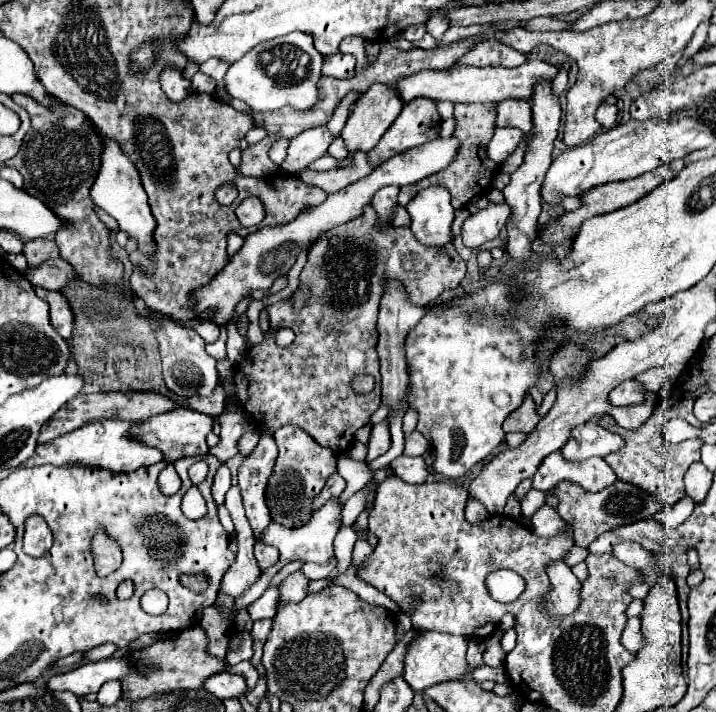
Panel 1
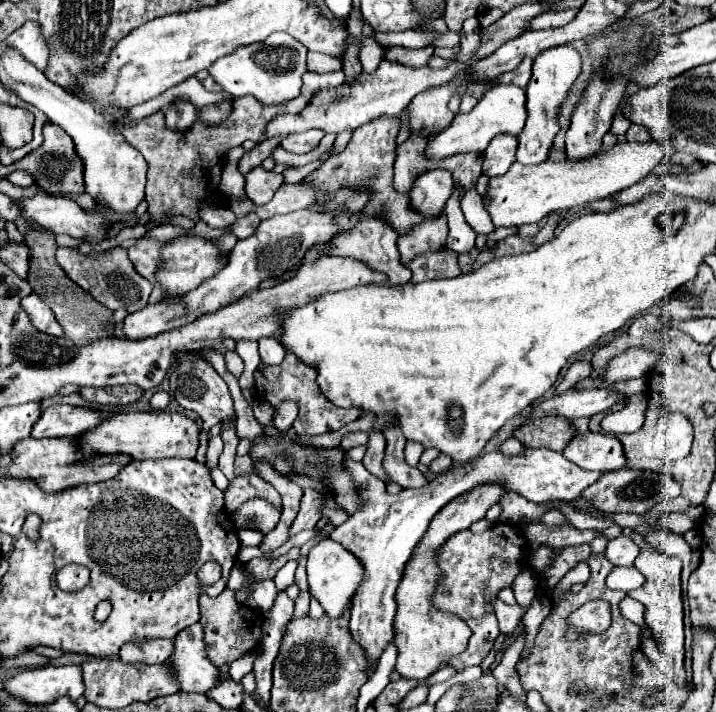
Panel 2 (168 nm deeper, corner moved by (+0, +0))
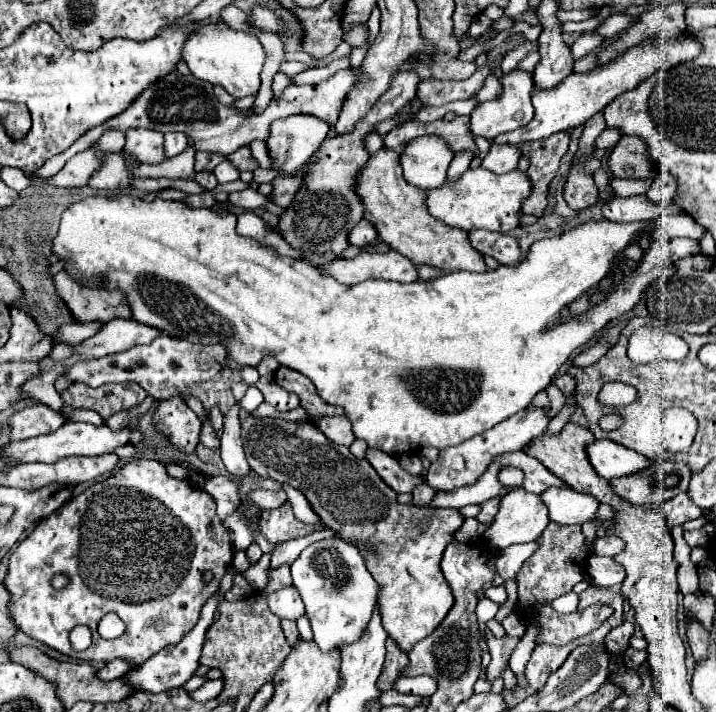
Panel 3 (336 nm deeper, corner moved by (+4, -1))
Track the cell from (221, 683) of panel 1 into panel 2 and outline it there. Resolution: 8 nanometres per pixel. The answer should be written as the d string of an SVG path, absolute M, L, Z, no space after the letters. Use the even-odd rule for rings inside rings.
M200 624L188 626L176 636L176 650L168 662L174 666L178 684L184 692L206 694L220 684L220 670L206 656Z

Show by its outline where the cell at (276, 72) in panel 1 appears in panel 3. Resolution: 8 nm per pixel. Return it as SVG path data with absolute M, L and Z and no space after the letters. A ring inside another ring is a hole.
M220 19L220 25L204 25L204 29L196 29L196 33L192 33L192 37L188 37L188 41L184 43L184 63L188 65L190 73L196 79L210 81L214 85L222 85L236 99L258 93L258 89L260 89L260 69L264 65L264 59L266 59L266 53L264 53L264 47L262 47L262 43L258 41L256 35L246 33L246 31L236 31L230 25L226 25L222 19Z

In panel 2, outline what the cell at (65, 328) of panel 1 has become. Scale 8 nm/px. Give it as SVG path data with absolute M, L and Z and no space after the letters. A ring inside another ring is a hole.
M36 294L26 296L22 300L22 306L26 308L26 312L32 318L32 324L40 332L46 332L46 334L52 334L52 336L62 336L62 328L60 328L56 316L52 316L52 310L44 304L44 300L40 300L40 296L36 296Z

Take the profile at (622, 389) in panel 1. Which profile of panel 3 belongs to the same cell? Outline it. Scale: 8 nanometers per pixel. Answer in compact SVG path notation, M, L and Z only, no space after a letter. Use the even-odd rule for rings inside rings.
M528 407L528 409L512 415L510 419L502 421L502 425L496 425L494 429L488 429L482 435L476 435L456 447L448 447L448 449L440 451L440 457L428 467L426 483L432 485L434 491L452 491L452 489L458 489L464 485L472 485L472 481L478 481L480 475L484 473L484 469L488 465L492 465L492 461L496 457L500 457L504 453L520 451L534 437L542 435L544 429L548 427L548 421L550 421L550 413L546 413L546 409Z

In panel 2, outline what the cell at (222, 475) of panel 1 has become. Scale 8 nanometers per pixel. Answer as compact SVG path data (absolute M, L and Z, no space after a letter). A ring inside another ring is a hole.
M214 436L208 440L208 448L206 448L206 466L210 470L218 466L220 454L222 454L222 440L220 440L220 436Z

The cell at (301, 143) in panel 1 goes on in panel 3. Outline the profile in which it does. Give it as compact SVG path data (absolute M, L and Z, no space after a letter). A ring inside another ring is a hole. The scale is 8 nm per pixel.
M308 115L274 121L266 141L268 153L272 157L272 169L286 175L294 173L294 169L304 165L322 145L328 131L330 125L326 121Z

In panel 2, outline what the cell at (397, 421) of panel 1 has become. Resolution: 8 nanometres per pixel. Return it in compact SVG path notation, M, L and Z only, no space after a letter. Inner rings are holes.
M526 448L520 456L504 456L500 452L482 454L476 460L454 466L444 474L434 476L420 490L404 490L396 496L386 494L386 484L372 476L362 462L354 462L352 458L344 458L344 468L350 472L360 498L360 510L342 526L338 526L330 538L348 548L360 564L364 564L364 580L356 590L352 602L352 618L350 632L356 642L366 650L368 660L376 662L384 652L386 644L392 640L392 624L396 616L396 588L402 580L402 568L412 556L414 546L420 542L434 514L446 506L452 498L472 490L478 484L496 482L506 486L512 492L522 494L532 502L548 502L548 500L576 500L580 492L592 486L602 472L588 472L562 456L562 452L550 448Z

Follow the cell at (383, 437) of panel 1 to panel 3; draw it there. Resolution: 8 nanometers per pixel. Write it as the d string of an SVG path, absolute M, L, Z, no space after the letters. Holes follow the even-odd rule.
M368 449L366 453L366 459L370 461L370 465L378 471L378 475L384 479L384 483L388 487L392 487L396 493L412 493L412 489L416 485L420 485L422 477L416 477L416 475L410 475L406 473L398 459L392 457L392 455L386 455L384 451L378 451L378 449Z

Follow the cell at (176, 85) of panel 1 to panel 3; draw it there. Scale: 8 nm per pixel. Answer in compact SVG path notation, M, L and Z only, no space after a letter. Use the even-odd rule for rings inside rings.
M166 133L164 139L166 139L166 143L164 143L166 159L180 155L188 147L188 137L184 137L184 133Z

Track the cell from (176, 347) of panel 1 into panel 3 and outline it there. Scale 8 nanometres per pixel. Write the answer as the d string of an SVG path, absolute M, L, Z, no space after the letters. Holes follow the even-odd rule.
M234 405L226 415L224 415L224 435L220 437L222 445L222 461L228 469L230 475L244 479L250 473L250 465L246 461L246 453L242 449L242 439L240 439L240 419L238 419L238 407Z

